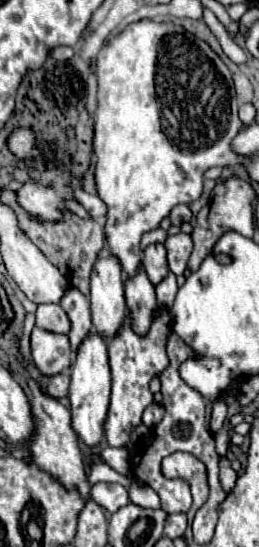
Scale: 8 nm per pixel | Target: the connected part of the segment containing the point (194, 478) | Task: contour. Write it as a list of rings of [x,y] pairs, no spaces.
[[[176,451],[176,453],[162,459],[162,473],[168,479],[176,479],[176,477],[184,479],[190,485],[192,507],[188,511],[188,521],[192,523],[194,513],[198,511],[198,507],[202,507],[206,503],[208,491],[210,491],[204,465],[200,465],[200,459],[196,459],[192,453]]]

